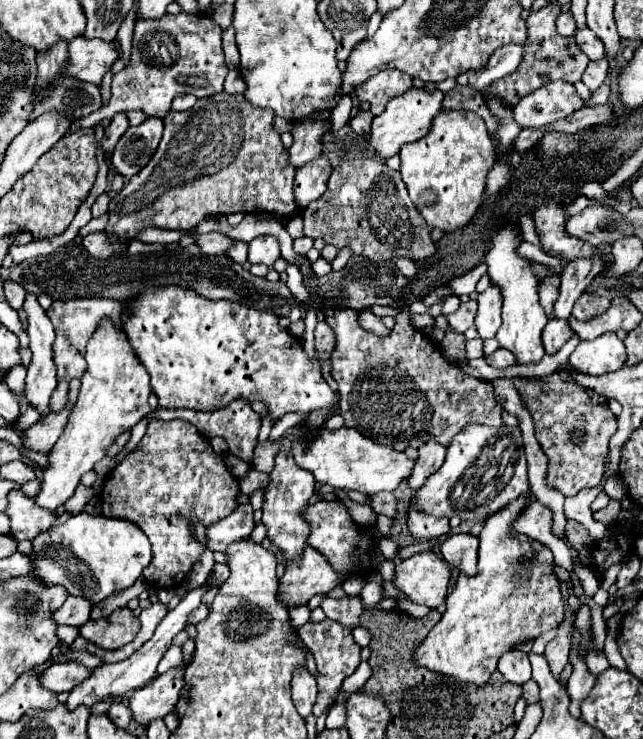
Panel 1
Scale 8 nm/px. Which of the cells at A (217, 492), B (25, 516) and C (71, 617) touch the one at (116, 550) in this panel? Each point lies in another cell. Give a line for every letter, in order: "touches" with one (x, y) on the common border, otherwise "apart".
A: touches (142, 533)
B: touches (40, 532)
C: touches (82, 597)

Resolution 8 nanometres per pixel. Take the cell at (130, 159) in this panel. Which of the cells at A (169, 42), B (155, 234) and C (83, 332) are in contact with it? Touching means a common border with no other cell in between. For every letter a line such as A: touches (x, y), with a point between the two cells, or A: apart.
A: touches (155, 116)
B: apart
C: apart

